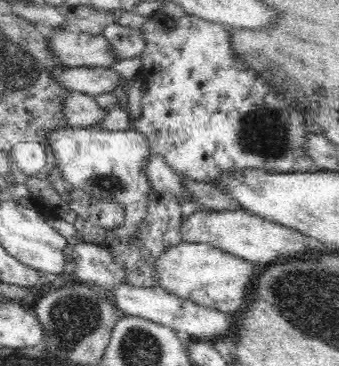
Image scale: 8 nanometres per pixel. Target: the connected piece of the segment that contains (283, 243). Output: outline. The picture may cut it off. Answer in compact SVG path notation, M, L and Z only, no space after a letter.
M195 211L181 222L181 238L184 243L209 244L215 249L230 253L239 259L251 261L265 268L279 257L293 257L309 251L308 237L281 226L274 221L242 211Z

